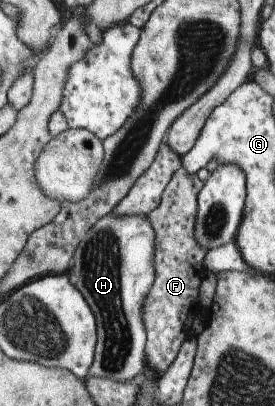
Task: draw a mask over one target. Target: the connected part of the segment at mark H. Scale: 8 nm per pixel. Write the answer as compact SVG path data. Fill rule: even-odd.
M106 214L100 218L85 236L82 237L74 252L74 262L66 273L70 283L84 296L95 317L97 326L97 344L94 362L88 370L89 377L103 377L128 382L137 378L146 368L144 350L147 334L142 320L144 300L154 282L154 252L156 236L146 216L114 216Z

